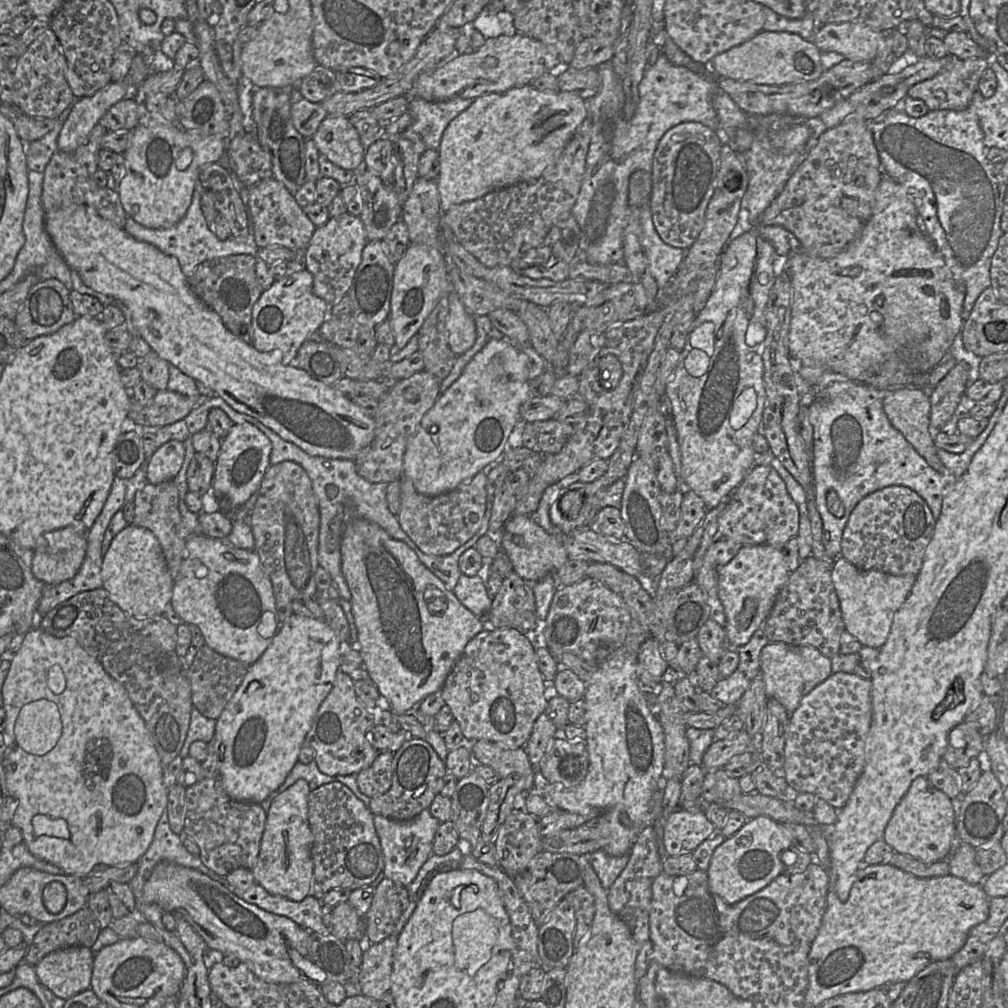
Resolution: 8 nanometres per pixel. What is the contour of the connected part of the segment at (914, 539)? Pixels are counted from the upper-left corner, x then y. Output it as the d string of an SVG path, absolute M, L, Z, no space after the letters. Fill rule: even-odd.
M905 486L883 488L864 497L851 512L842 535L841 556L860 570L917 576L932 538L935 522L929 506L915 491Z

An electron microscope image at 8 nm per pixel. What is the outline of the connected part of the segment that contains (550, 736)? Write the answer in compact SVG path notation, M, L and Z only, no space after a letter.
M543 712L535 721L532 732L524 749L534 769L538 769L551 742L558 736L558 728L548 715Z

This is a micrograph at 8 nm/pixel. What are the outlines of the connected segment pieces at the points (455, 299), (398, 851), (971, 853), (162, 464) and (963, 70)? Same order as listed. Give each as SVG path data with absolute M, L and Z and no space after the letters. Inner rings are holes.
M456 293L448 294L448 304L449 312L446 318L448 344L452 352L456 356L460 356L475 343L475 319Z
M429 808L408 821L396 821L381 815L374 815L374 825L384 856L385 877L406 887L411 884L422 865L433 853L433 842L440 823L432 816Z
M961 842L947 859L950 872L970 884L982 884L985 875L976 861L976 848Z
M170 440L160 446L151 456L147 467L149 483L170 481L179 473L185 457L184 442Z
M957 57L943 68L934 77L913 85L907 93L912 99L922 100L933 110L955 110L966 109L971 103L975 92L978 90L978 83L983 72L989 68L989 61L985 58L970 58L961 60Z

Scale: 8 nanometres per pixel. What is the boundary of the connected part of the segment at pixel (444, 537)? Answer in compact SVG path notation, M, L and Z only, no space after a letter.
M478 472L456 488L437 496L427 496L416 491L411 479L400 479L400 510L397 519L401 529L429 556L451 554L470 540L479 530L486 510L487 473Z

